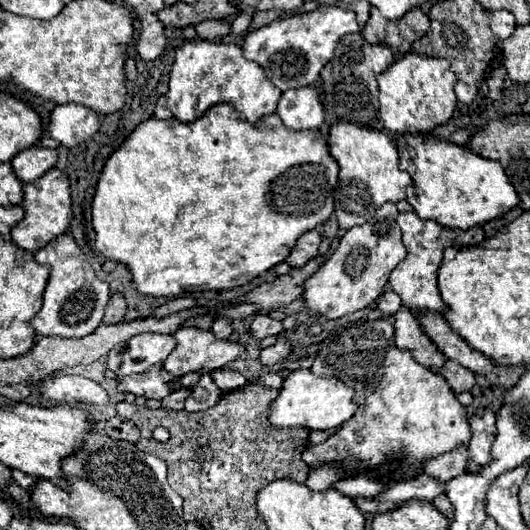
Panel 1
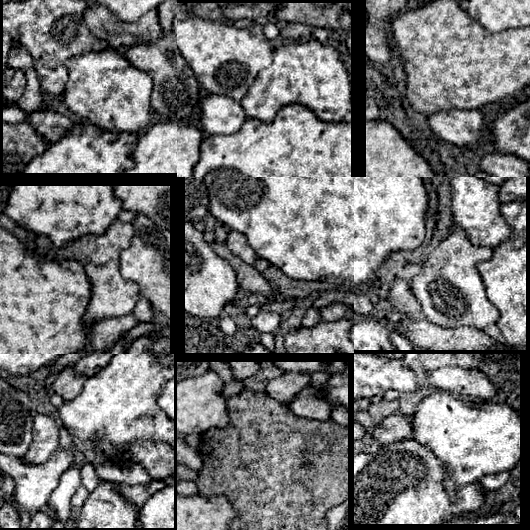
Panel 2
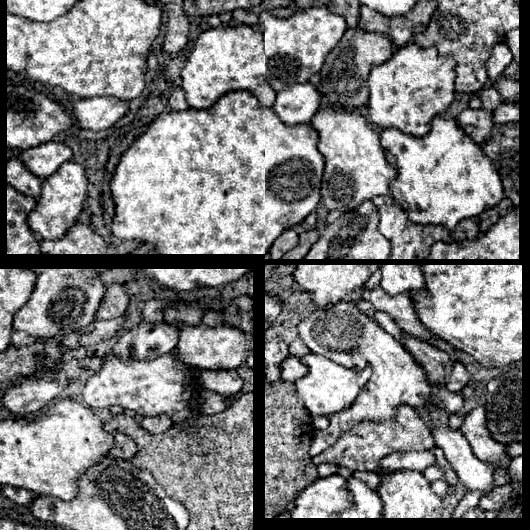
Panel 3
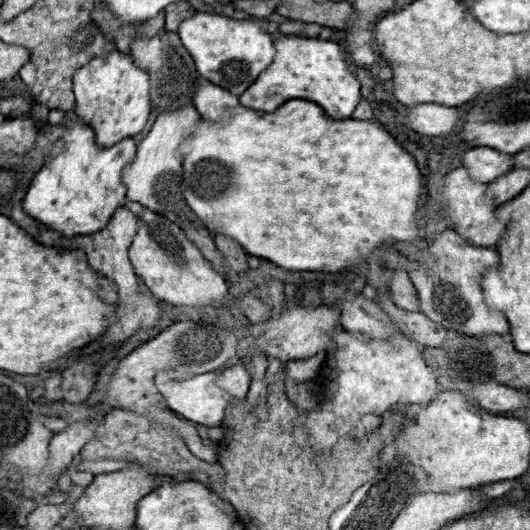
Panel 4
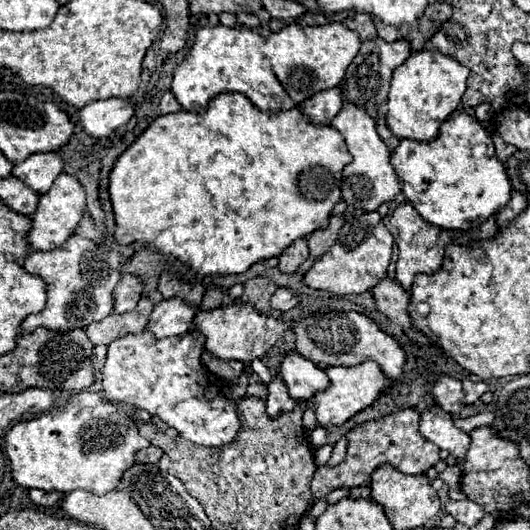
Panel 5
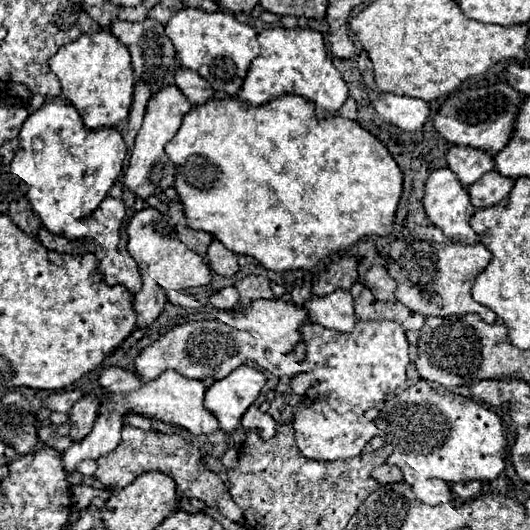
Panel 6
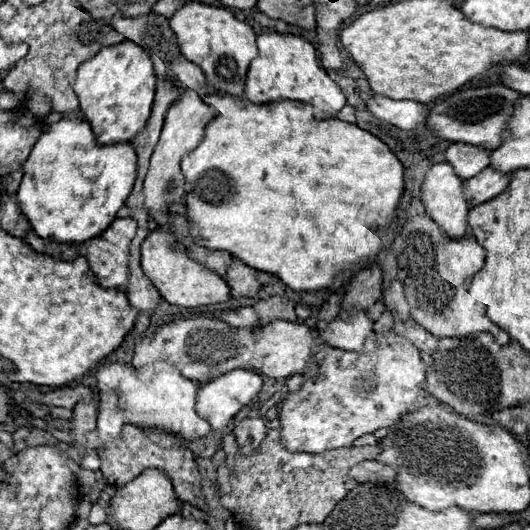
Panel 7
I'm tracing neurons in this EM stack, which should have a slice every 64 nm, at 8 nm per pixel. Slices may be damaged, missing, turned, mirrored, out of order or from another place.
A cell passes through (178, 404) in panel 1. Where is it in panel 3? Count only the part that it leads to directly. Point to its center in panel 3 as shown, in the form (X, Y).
(156, 425)

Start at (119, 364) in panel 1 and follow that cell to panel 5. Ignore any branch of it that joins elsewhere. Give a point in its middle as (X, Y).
(169, 319)

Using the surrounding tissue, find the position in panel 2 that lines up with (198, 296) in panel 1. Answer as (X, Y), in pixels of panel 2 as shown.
(332, 287)

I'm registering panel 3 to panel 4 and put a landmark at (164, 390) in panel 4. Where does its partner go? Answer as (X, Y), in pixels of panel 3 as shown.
(363, 377)

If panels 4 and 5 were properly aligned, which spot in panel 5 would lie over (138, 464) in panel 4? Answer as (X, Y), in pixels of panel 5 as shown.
(388, 470)

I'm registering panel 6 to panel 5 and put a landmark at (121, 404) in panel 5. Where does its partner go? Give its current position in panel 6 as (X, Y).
(397, 397)

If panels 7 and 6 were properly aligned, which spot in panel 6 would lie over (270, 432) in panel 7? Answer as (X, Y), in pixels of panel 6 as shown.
(280, 436)

